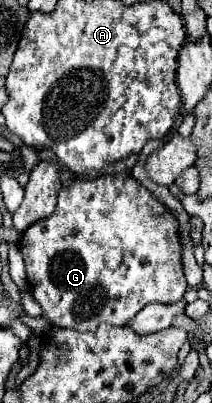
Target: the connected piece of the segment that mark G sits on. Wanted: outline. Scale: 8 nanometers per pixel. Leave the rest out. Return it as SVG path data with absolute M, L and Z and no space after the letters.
M121 173L121 175L105 175L105 177L99 177L95 181L75 179L69 187L63 187L61 193L59 193L55 213L47 219L41 219L41 221L33 223L23 233L23 237L19 241L19 249L21 249L23 259L25 259L27 281L29 281L31 293L39 301L39 305L43 307L43 317L47 317L51 321L51 325L55 325L55 327L69 327L69 329L75 329L75 331L95 331L101 323L109 323L109 325L117 325L117 327L125 325L129 319L133 319L149 303L173 305L173 301L183 299L183 295L187 291L187 281L185 281L183 267L181 267L181 243L179 243L177 233L179 233L179 223L177 223L175 215L159 199L155 199L141 183L137 183L131 175Z

